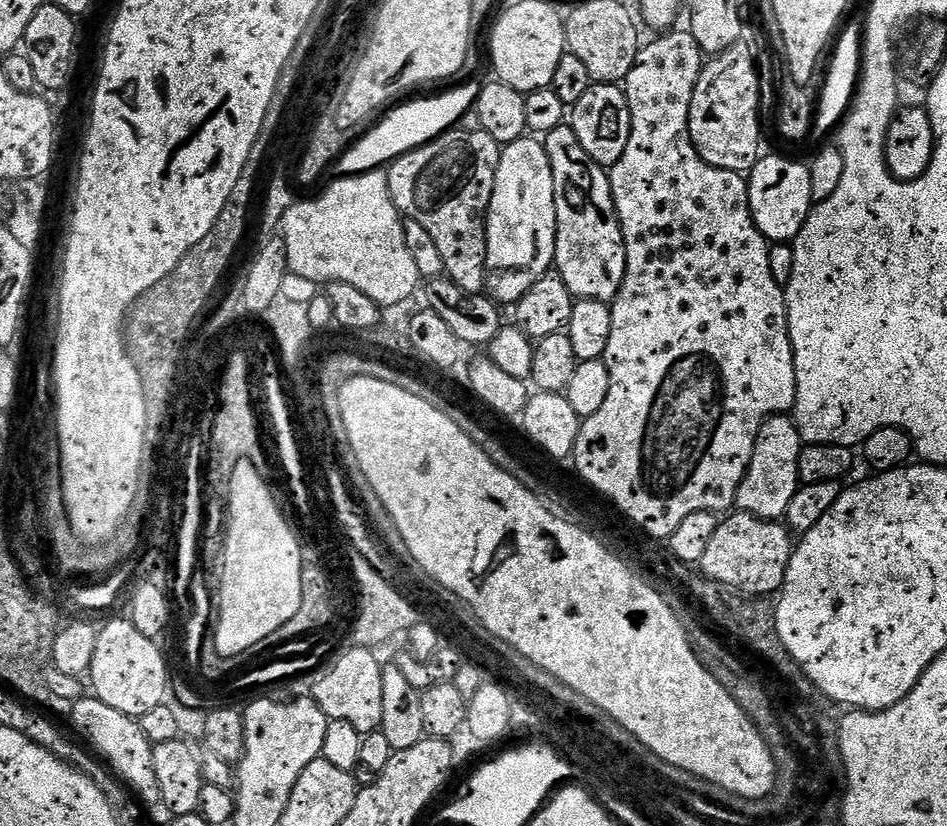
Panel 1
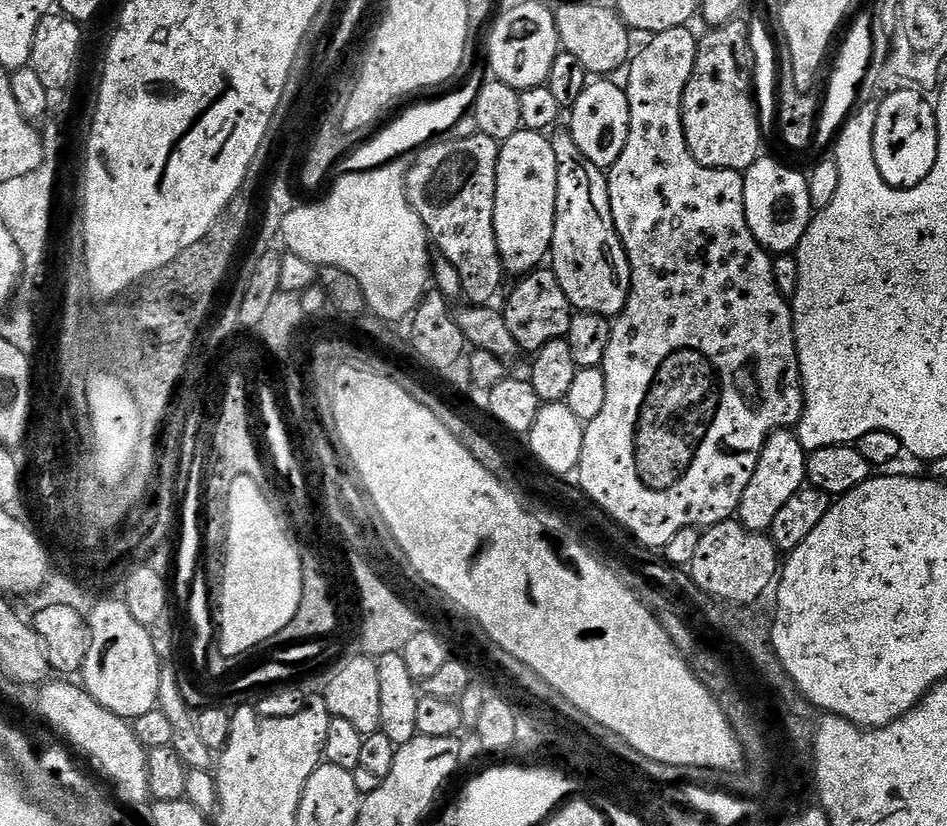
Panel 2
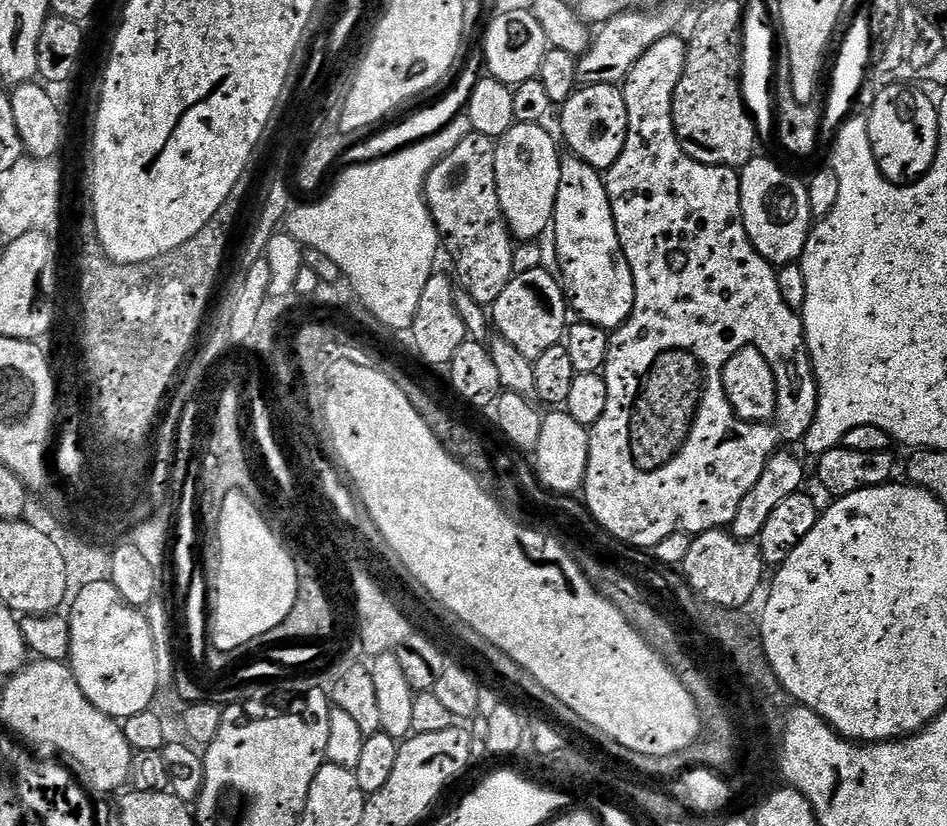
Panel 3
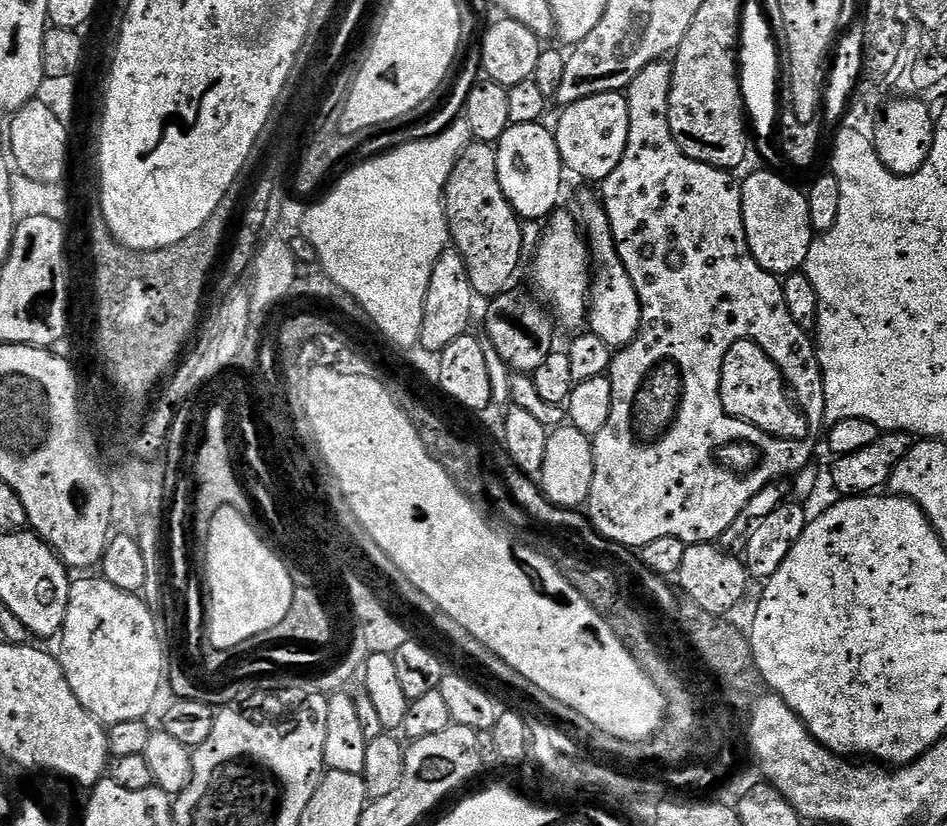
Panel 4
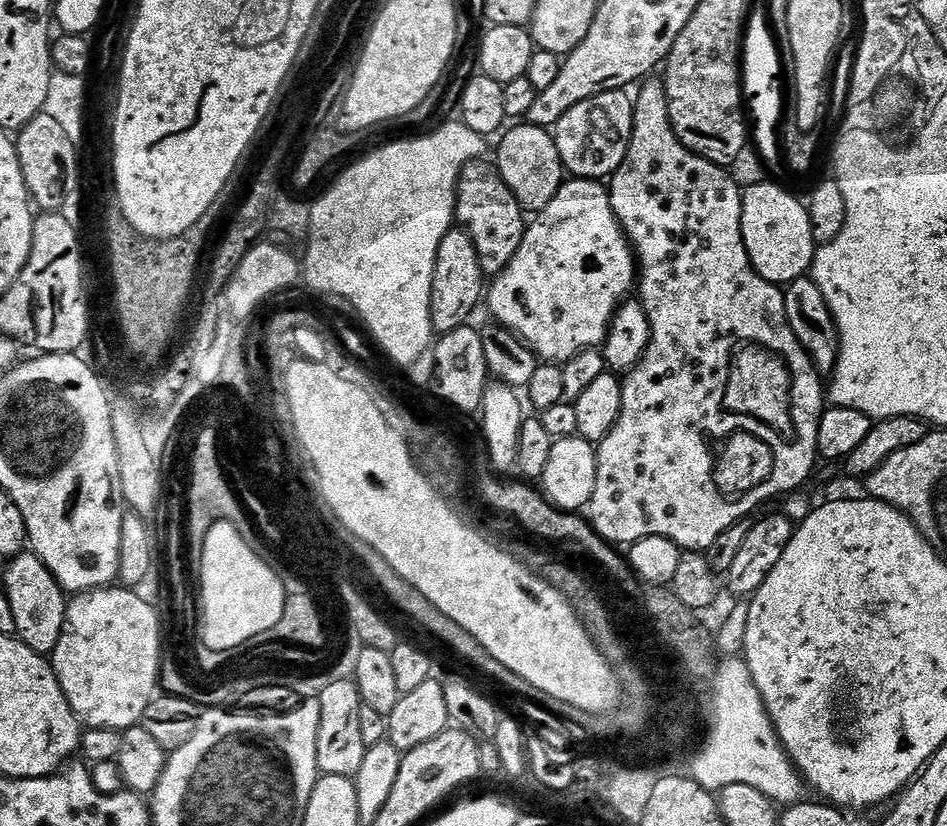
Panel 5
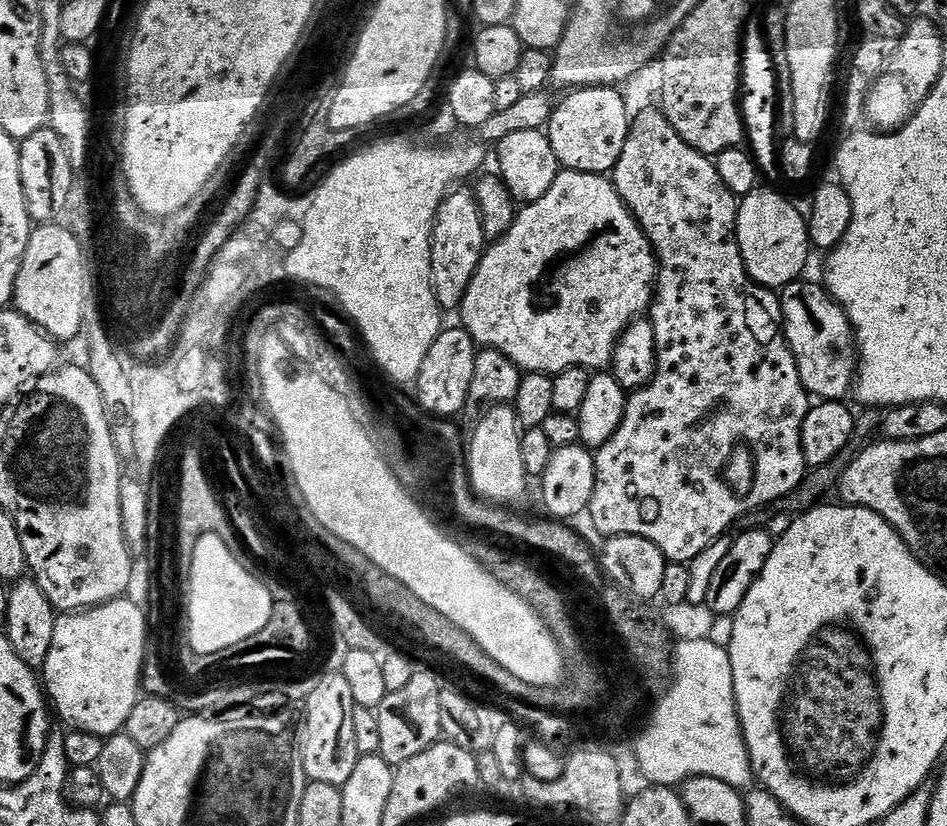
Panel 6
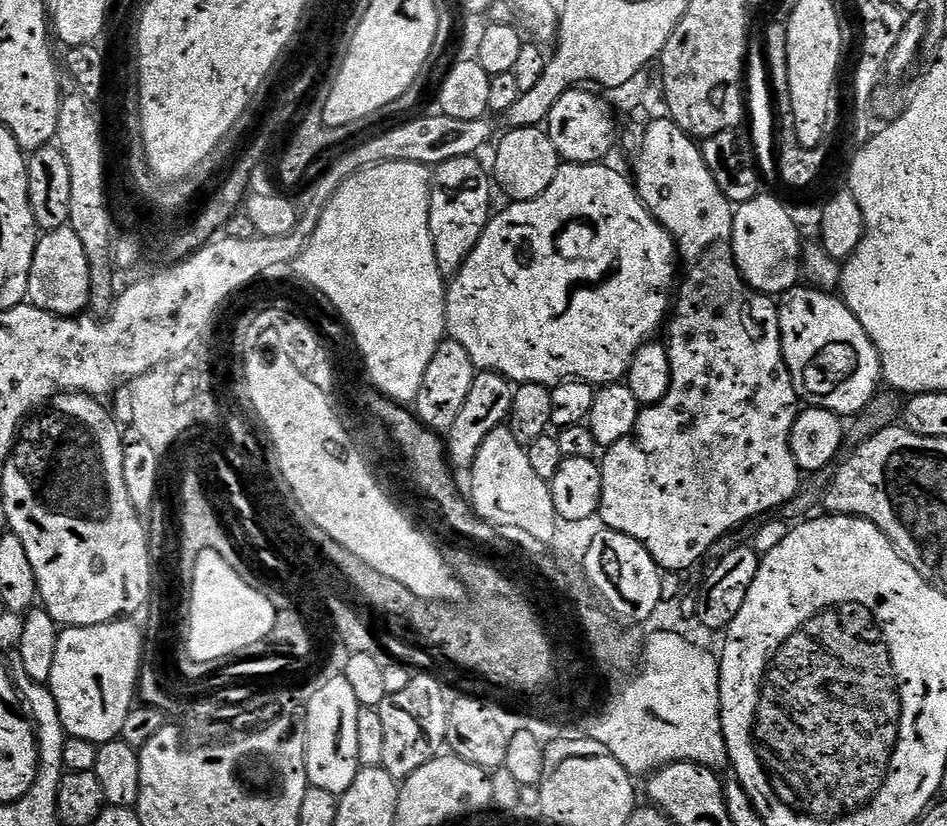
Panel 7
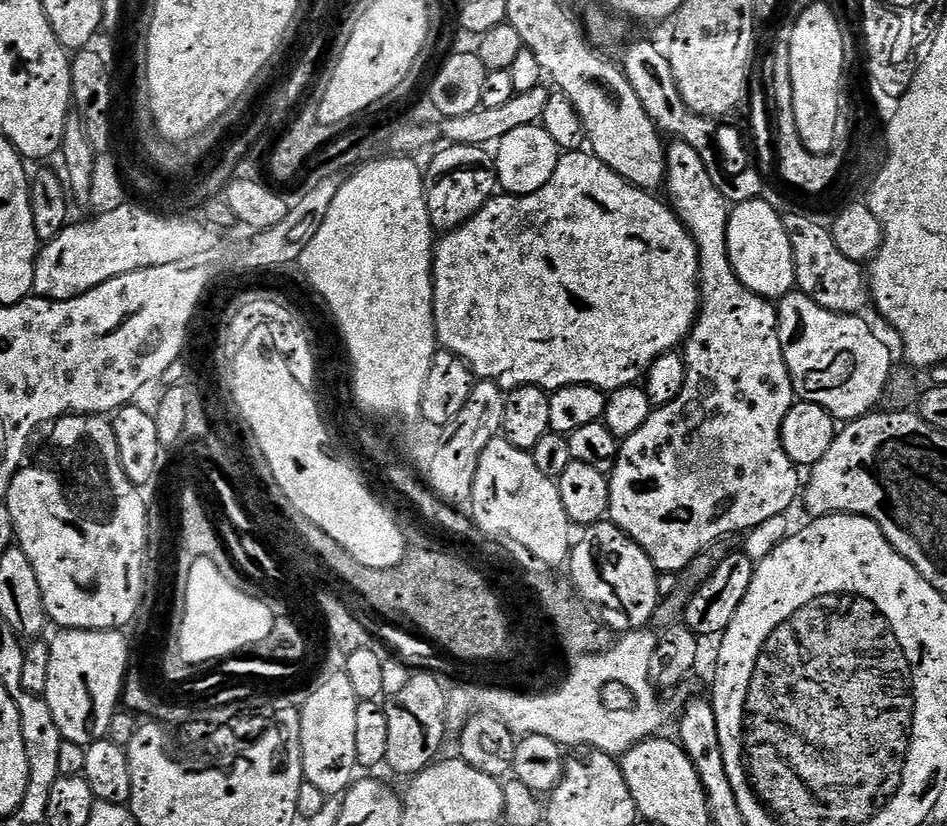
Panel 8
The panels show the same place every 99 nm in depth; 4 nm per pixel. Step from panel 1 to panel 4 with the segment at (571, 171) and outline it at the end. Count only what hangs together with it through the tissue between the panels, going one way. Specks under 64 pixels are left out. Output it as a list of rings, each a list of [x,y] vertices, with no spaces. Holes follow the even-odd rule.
[[[584,192],[577,198],[576,208],[580,227],[588,241],[592,267],[586,328],[587,331],[598,334],[598,338],[602,338],[606,346],[619,350],[628,345],[640,329],[642,306],[638,302],[638,290],[634,290],[634,282],[630,282],[630,274],[626,274],[626,266],[622,266],[622,258],[616,249],[603,203],[597,197],[595,200],[590,193]]]

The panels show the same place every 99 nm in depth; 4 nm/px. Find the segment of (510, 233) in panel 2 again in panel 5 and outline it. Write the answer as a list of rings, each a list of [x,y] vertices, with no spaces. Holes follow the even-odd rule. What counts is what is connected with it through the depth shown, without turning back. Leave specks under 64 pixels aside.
[[[527,122],[517,123],[510,128],[499,137],[500,149],[496,152],[494,163],[506,186],[510,186],[510,190],[518,198],[521,208],[535,214],[547,206],[554,194],[558,194],[560,185],[566,179],[566,169],[549,129],[535,128]]]

